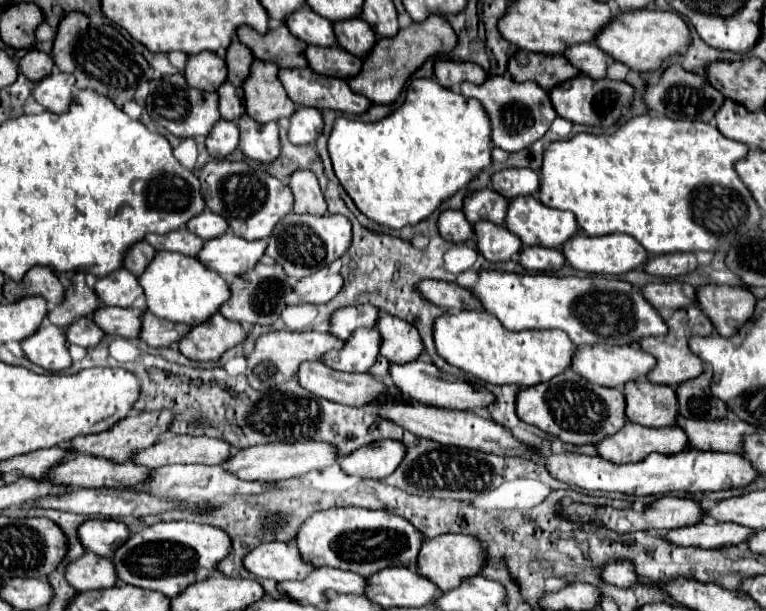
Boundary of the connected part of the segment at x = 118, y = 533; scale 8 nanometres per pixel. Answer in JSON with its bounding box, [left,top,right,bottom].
[78,518,130,558]

